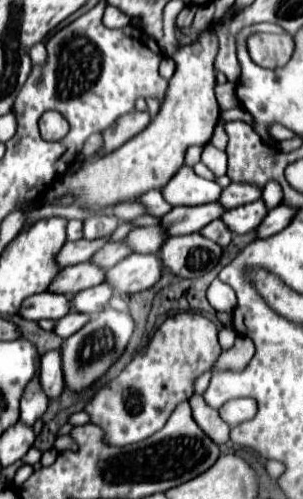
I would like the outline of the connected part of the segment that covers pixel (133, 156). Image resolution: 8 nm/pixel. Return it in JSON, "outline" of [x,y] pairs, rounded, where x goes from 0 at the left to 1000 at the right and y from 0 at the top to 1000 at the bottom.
{"outline":[[[693,58],[660,66],[660,74],[640,86],[594,94],[587,106],[574,110],[581,142],[574,142],[574,150],[561,158],[561,174],[548,178],[548,198],[535,198],[528,222],[495,242],[495,251],[475,263],[462,263],[442,279],[429,279],[422,287],[376,299],[370,307],[330,311],[304,327],[277,327],[271,339],[257,343],[257,351],[218,351],[218,355],[185,359],[158,375],[152,407],[165,411],[205,387],[244,383],[257,391],[257,407],[271,415],[330,423],[330,419],[363,419],[389,403],[429,403],[429,399],[469,391],[488,379],[541,375],[561,363],[561,355],[607,331],[614,299],[634,291],[677,293],[693,283],[693,275],[700,275],[706,251],[719,246],[719,206],[713,206],[713,194],[706,194],[706,170],[713,170],[706,118],[713,118],[713,110],[719,110],[719,78],[706,78],[706,62],[693,62]]]}

